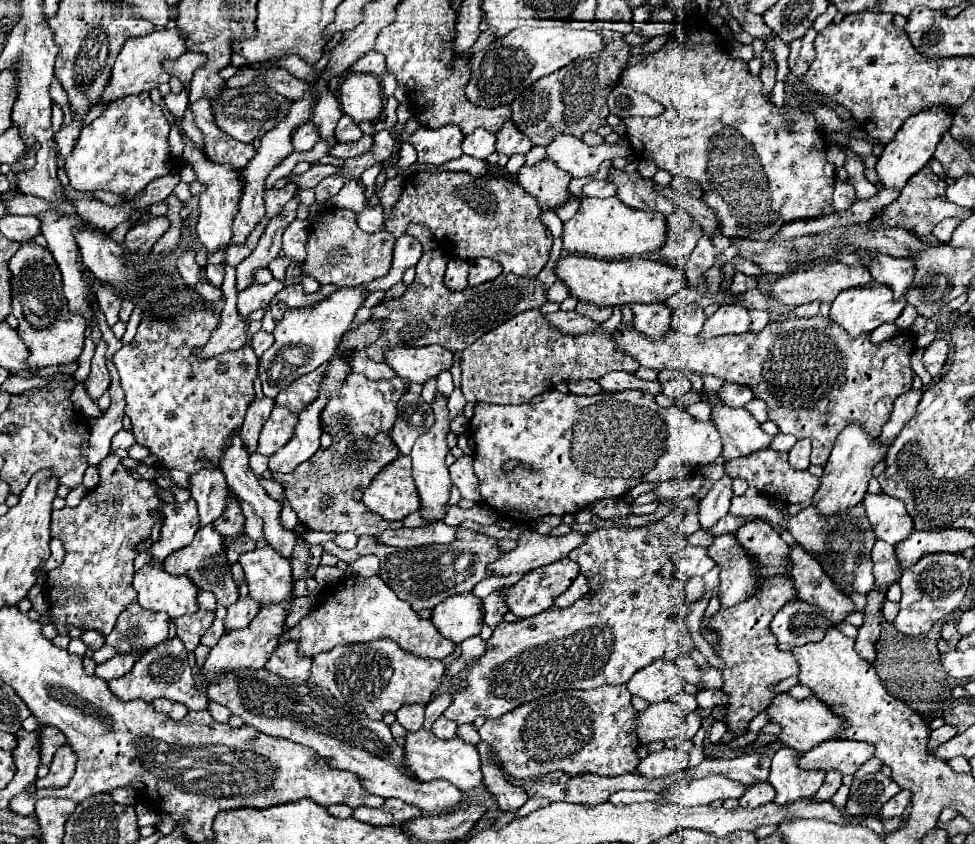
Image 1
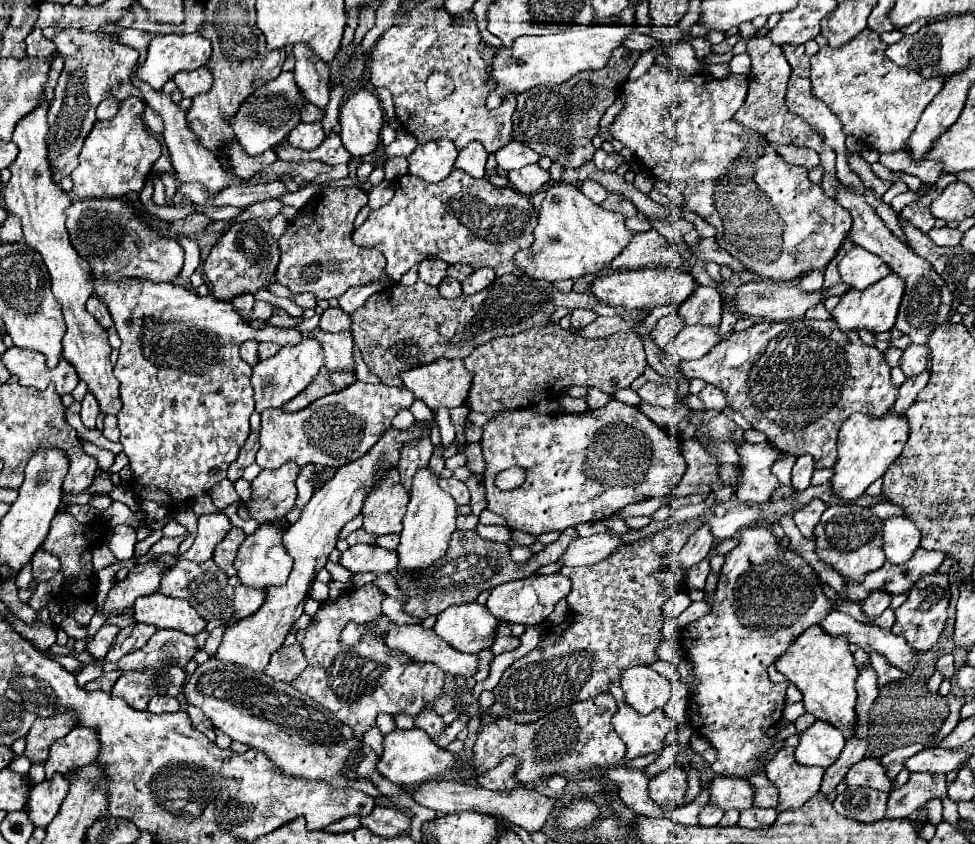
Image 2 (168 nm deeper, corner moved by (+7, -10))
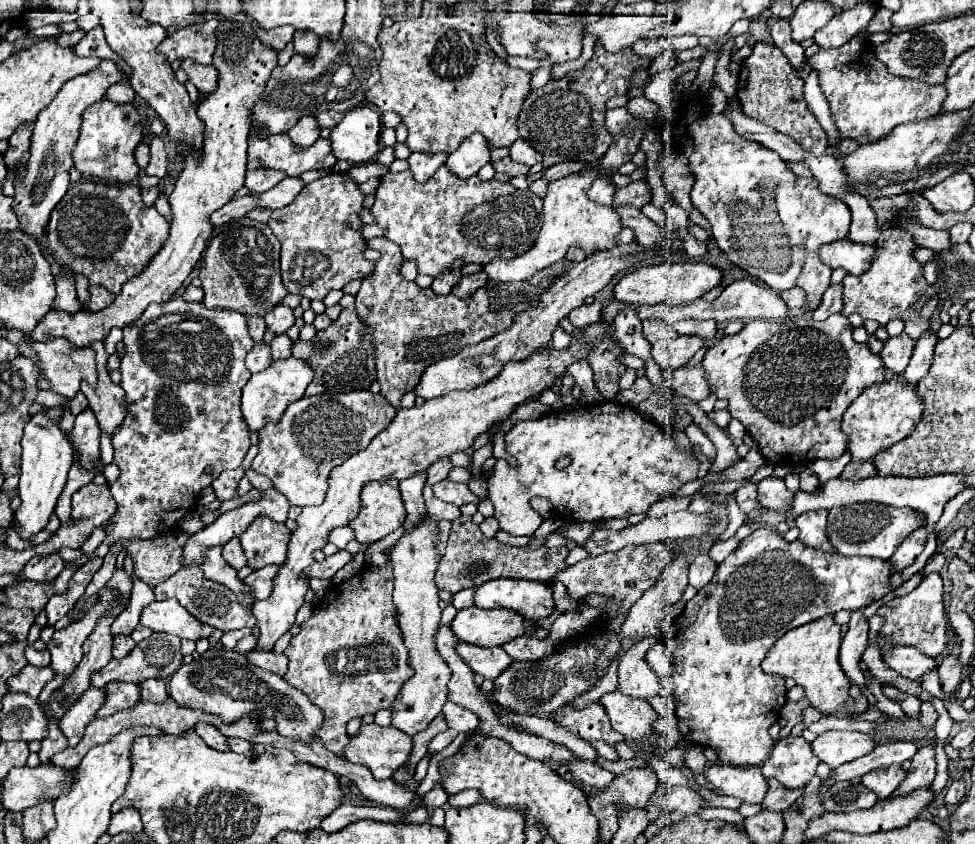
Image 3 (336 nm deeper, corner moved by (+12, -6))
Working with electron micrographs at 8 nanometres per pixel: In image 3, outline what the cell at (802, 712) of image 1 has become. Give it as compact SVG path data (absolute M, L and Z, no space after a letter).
M824 731L810 743L814 755L830 769L870 753L874 745L870 735L858 731Z

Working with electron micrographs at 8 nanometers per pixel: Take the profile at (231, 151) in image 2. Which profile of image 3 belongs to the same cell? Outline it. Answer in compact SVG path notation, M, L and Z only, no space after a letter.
M260 167L256 171L246 171L244 187L248 187L252 193L264 193L272 187L276 187L286 175L282 171L274 171L268 167Z

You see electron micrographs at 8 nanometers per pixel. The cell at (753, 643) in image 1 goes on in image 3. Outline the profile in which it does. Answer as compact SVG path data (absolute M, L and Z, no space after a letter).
M760 527L742 539L738 549L718 565L712 581L702 587L686 603L682 615L670 621L668 629L662 631L664 645L676 665L672 675L676 687L674 701L684 739L702 747L712 747L718 753L720 763L726 765L754 767L764 763L774 747L768 729L778 721L780 709L786 705L784 677L766 675L760 669L764 655L786 631L798 625L816 621L824 615L834 615L842 609L864 609L870 601L882 599L892 591L890 575L892 567L884 559L844 557L810 549L800 541L788 543L774 529Z

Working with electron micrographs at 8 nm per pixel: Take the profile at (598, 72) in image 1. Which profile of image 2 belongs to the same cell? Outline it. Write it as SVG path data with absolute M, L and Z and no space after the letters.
M617 47L607 63L607 67L599 71L583 71L567 83L559 83L559 87L543 85L517 95L517 109L513 115L513 137L519 143L525 143L533 151L543 157L549 157L553 163L563 167L581 167L583 163L593 159L595 147L591 139L599 131L599 119L607 111L607 107L621 95L623 83L629 77L635 61L641 53L631 51L627 47Z

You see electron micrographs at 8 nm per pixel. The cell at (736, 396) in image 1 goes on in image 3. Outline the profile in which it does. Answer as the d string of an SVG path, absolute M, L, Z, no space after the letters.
M700 365L690 367L690 369L676 369L674 389L692 401L700 401L710 395L710 389L708 389L708 383L706 383L706 377Z

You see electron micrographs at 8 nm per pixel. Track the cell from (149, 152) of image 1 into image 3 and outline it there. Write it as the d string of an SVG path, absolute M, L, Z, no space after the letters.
M102 99L86 109L80 127L80 139L76 149L72 151L76 163L74 167L84 179L104 181L110 185L128 185L140 173L140 167L134 159L134 149L142 143L142 139L144 139L142 123L134 105L132 103L116 105L110 103L108 99Z

